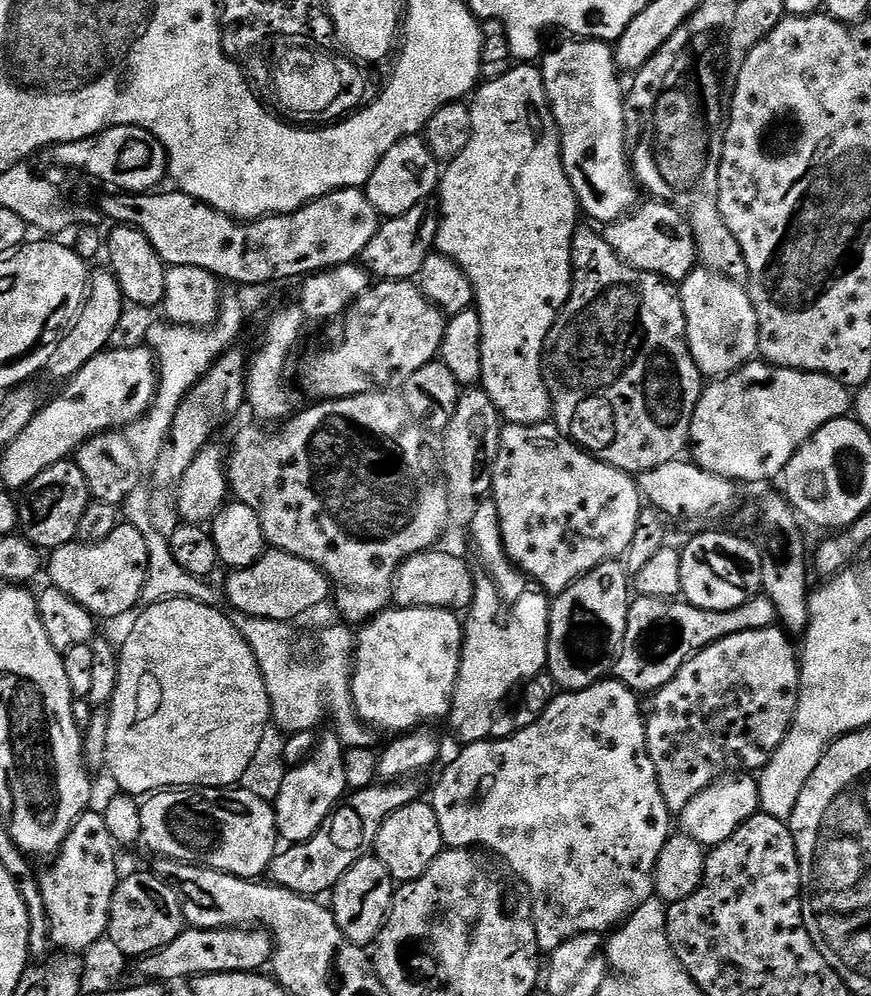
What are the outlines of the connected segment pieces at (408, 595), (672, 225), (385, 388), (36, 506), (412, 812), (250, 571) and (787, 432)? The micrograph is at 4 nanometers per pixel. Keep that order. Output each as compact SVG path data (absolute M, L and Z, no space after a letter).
M429 550L426 552L419 552L414 554L410 558L406 558L400 563L400 569L396 571L396 577L392 580L392 598L391 603L397 608L451 608L453 610L466 610L470 605L472 605L472 595L476 589L476 581L472 575L472 570L467 559L464 560L460 556L455 556L452 552L436 552L440 550Z
M663 202L648 203L652 204L642 205L643 203L641 203L631 214L625 214L619 220L611 221L605 227L608 229L603 229L604 240L612 248L612 254L634 270L649 272L669 282L682 282L698 264L698 249L692 239L692 227L688 225L687 218L674 206Z
M381 280L373 283L348 307L342 317L344 329L340 341L325 352L312 352L300 364L300 384L316 402L341 400L343 396L361 396L371 392L390 392L403 389L406 378L414 370L433 363L439 357L446 317L434 307L412 280Z
M75 459L54 462L54 466L46 466L46 470L42 470L42 474L38 474L38 478L34 478L34 482L27 484L19 493L16 509L19 531L37 550L71 544L76 540L78 522L82 522L82 514L86 514L89 502L86 474L82 474Z
M427 799L415 800L410 806L402 806L402 810L394 810L382 822L382 830L378 830L374 845L374 855L382 866L386 866L388 875L396 882L419 880L422 874L445 851L442 830L438 826L438 814L434 814L431 803Z
M275 550L265 551L264 557L254 566L238 568L227 573L228 581L222 588L222 596L228 599L229 609L237 608L241 617L266 618L296 622L299 616L316 608L324 599L329 599L330 585L327 576L310 562L294 554Z
M756 358L742 365L729 376L713 379L703 389L700 401L692 415L688 438L691 459L702 470L733 482L760 484L783 473L794 454L826 422L849 415L854 404L850 389L832 376L820 372L799 372L797 368L777 368L763 359Z

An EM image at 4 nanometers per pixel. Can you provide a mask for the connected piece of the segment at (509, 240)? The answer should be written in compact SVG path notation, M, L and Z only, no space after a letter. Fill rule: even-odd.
M520 62L511 68L506 74L502 74L502 78L494 78L493 80L485 80L475 89L474 95L470 100L470 142L466 142L466 150L462 150L462 154L458 154L458 158L447 161L446 167L443 169L440 177L440 187L438 189L438 230L436 231L436 247L435 251L442 256L450 257L457 266L466 274L466 278L470 280L470 286L474 293L474 307L476 313L480 316L482 324L482 372L480 374L480 384L482 390L490 398L490 402L494 402L497 412L509 424L543 424L552 416L552 399L548 393L548 388L544 384L544 375L540 369L540 360L544 356L544 343L550 334L550 330L554 326L554 322L558 318L558 314L564 309L564 303L570 298L572 293L572 236L575 234L578 221L576 221L576 212L578 216L578 205L576 203L576 195L570 186L570 178L564 169L564 160L560 156L560 131L556 129L556 120L552 116L552 108L548 105L548 95L546 94L546 86L544 85L544 74L539 67L533 66L528 62Z

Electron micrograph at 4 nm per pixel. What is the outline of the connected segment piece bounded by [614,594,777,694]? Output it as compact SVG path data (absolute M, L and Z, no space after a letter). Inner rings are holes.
M763 594L753 595L734 610L702 610L680 598L663 600L636 596L628 605L626 634L614 665L615 679L637 694L655 694L678 674L680 667L695 652L701 652L722 638L730 638L730 634L762 630L776 623L774 604Z

